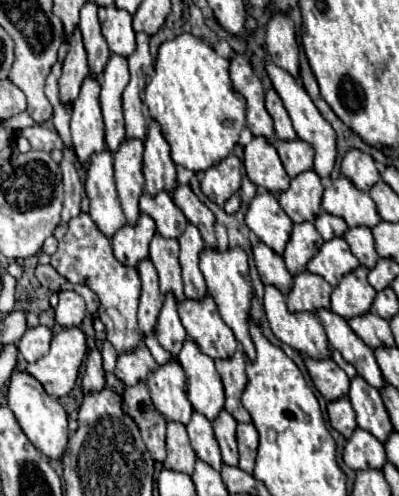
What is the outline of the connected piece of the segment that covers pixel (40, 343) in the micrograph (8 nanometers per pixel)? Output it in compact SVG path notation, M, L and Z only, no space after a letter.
M40 325L40 327L26 331L26 335L18 343L18 351L28 363L34 363L48 353L50 341L52 341L52 331L44 325Z

